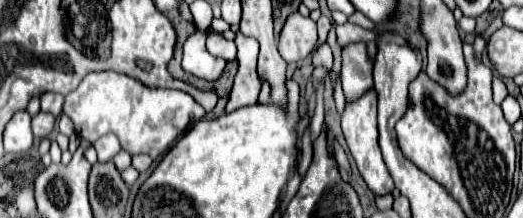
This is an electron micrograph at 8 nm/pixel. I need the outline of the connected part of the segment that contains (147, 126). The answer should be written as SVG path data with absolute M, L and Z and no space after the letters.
M91 72L65 96L63 114L73 120L77 136L87 142L113 132L129 154L149 154L153 160L159 160L187 132L187 126L205 116L205 110L181 90L147 88L119 72Z

